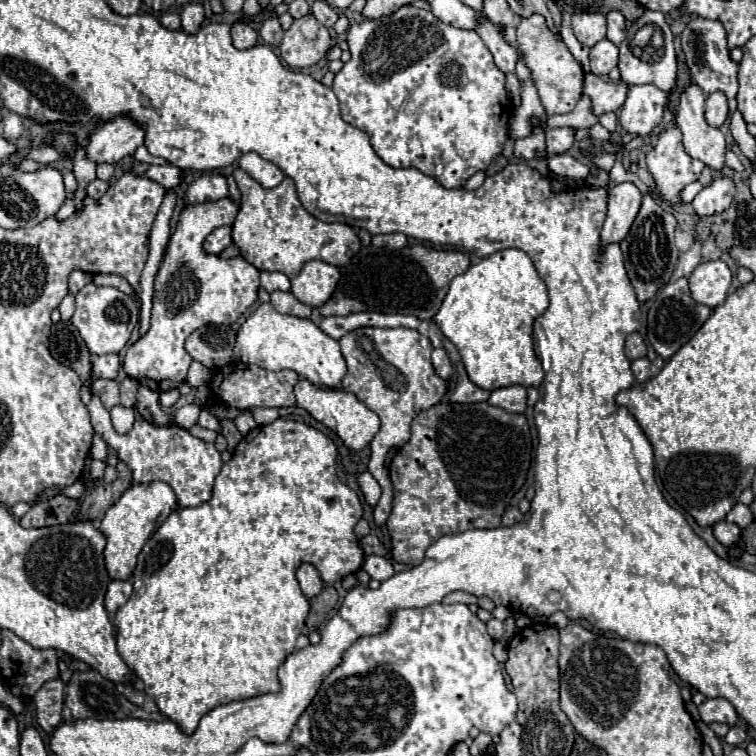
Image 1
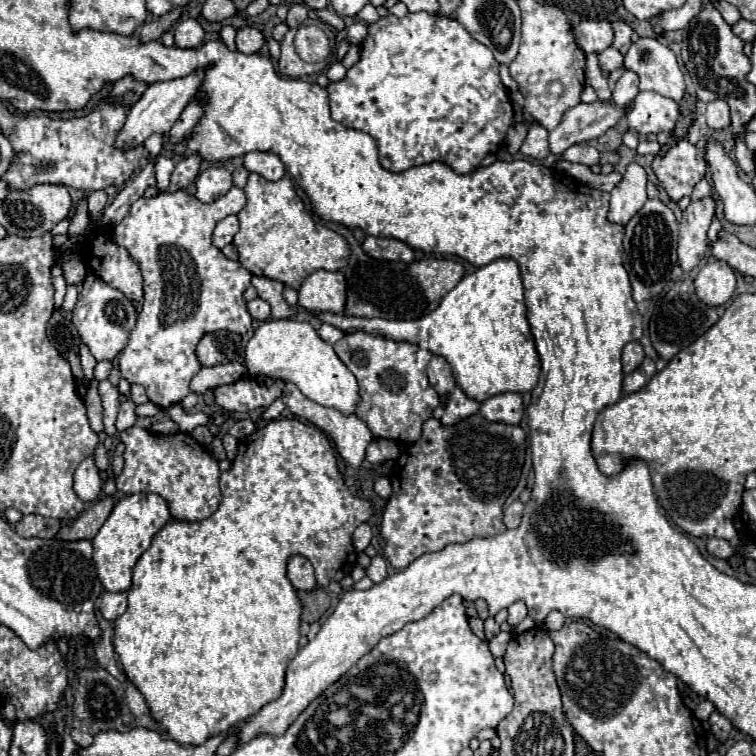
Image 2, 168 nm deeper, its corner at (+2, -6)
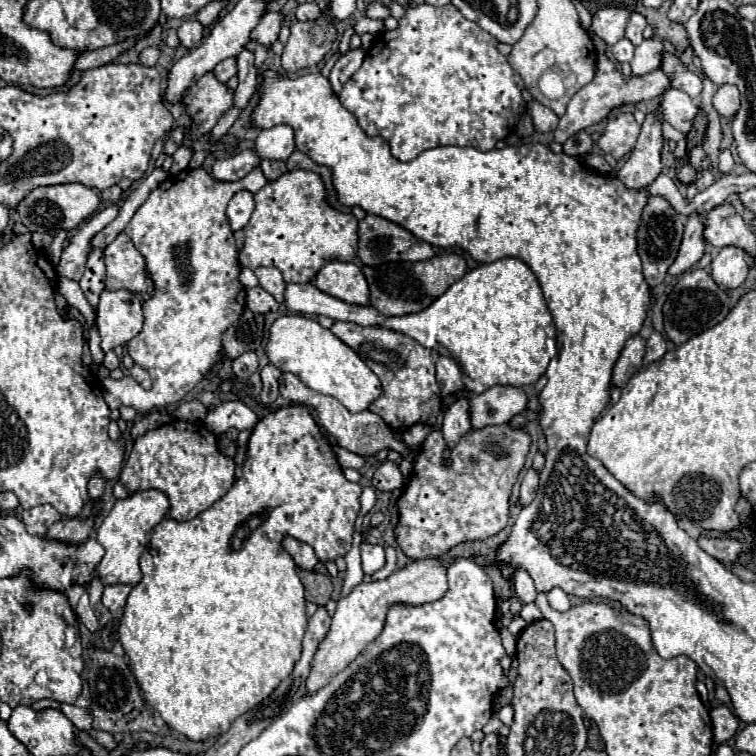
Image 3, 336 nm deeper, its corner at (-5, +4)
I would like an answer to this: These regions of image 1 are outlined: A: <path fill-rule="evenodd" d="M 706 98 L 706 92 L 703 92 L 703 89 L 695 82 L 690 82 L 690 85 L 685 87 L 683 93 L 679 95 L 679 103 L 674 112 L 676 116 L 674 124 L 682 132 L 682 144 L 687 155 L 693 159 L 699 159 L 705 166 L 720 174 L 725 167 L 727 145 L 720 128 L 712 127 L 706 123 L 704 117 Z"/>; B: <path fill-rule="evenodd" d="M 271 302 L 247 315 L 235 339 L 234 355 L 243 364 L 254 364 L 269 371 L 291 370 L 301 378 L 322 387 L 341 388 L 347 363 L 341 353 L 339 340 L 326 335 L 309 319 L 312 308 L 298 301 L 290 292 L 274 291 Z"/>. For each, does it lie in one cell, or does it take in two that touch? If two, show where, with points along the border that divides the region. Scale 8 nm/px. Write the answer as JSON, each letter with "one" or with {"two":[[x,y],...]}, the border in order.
{"A":"one","B":{"two":[[271,302],[279,312],[308,319]]}}

